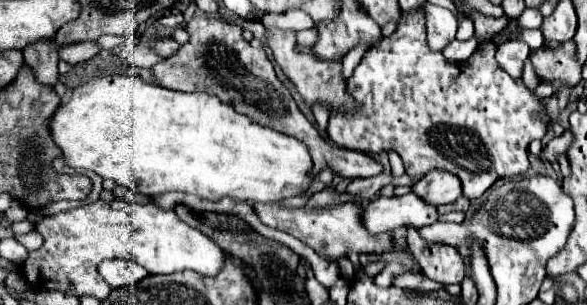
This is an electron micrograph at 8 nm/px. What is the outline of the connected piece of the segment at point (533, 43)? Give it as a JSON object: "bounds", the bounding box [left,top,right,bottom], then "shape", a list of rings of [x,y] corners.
{"bounds":[515,27,543,49],"shape":[[[521,27],[521,29],[517,31],[515,39],[527,43],[531,49],[539,49],[539,47],[543,45],[543,35],[541,35],[539,29],[525,29],[525,27]]]}

